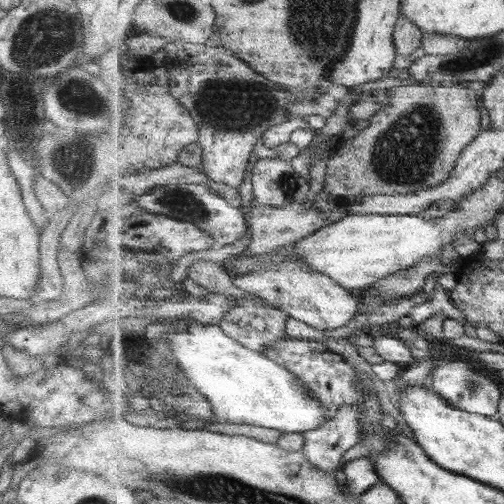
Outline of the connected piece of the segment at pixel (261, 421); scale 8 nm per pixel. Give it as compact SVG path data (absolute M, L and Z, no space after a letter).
M189 324L184 332L171 334L171 350L181 369L189 375L189 381L194 387L204 394L212 404L218 422L231 424L253 424L258 427L275 429L281 433L303 433L315 431L321 428L327 421L324 416L324 408L321 408L320 400L312 395L301 378L295 377L283 365L271 361L261 352L245 348L237 340L233 340L218 325Z

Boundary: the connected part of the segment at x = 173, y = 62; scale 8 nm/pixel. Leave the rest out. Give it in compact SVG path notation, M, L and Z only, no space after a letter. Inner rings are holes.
M181 40L167 41L158 60L169 72L173 96L193 112L193 118L200 125L199 144L204 148L202 168L210 180L234 187L241 186L245 180L247 162L263 133L293 117L287 104L315 99L300 98L282 84L271 82L219 42L205 46Z

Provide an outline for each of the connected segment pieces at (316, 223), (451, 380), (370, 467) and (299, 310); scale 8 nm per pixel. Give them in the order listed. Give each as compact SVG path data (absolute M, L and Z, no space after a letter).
M255 197L251 200L250 209L243 213L243 218L247 221L251 233L247 250L244 253L246 256L261 256L278 250L281 246L295 244L326 225L325 215L311 206L305 207L299 203L281 207L269 206L257 202Z
M459 356L450 358L443 366L433 368L431 388L445 397L445 400L448 400L455 408L493 418L496 418L498 414L499 403L503 397L499 384L493 378L479 372L477 368L473 368L471 362L461 360Z
M367 456L346 461L342 470L346 476L346 487L359 496L382 482L380 473L376 472L376 465Z
M299 259L281 261L278 265L263 265L251 274L233 276L233 282L245 290L248 296L263 298L285 310L291 318L321 332L347 325L357 315L357 305L360 304L355 291L349 291L329 275L311 268Z

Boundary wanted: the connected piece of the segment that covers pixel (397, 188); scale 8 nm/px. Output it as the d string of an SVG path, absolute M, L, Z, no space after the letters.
M404 82L389 90L393 102L370 118L370 123L354 137L342 140L333 156L326 160L323 190L338 201L356 200L360 196L411 194L440 185L450 177L463 150L483 130L479 112L482 100L475 90L461 83Z

